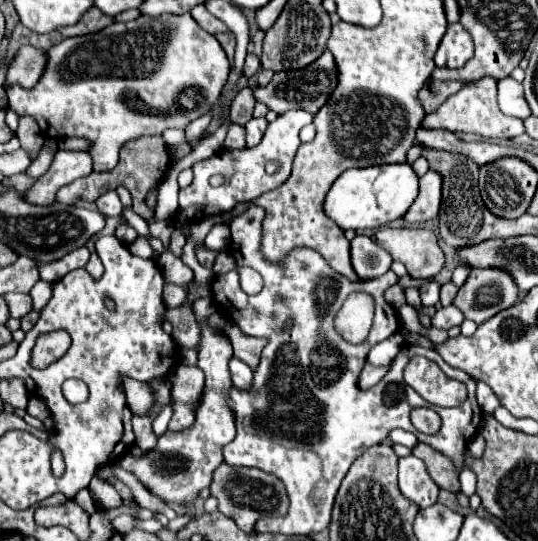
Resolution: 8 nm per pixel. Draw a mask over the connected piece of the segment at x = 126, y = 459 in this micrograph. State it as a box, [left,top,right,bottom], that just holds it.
[116,299,236,505]

